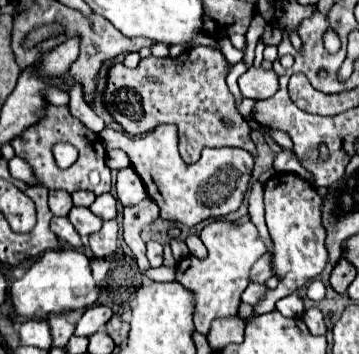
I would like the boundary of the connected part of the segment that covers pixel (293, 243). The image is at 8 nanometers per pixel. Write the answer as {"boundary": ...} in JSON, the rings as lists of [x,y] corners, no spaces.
{"boundary":[[[290,172],[274,174],[264,184],[264,206],[266,206],[266,224],[274,242],[274,274],[280,278],[276,290],[268,292],[264,300],[254,306],[254,314],[266,314],[274,310],[276,300],[288,296],[296,288],[312,282],[328,260],[324,246],[326,228],[322,226],[322,198],[318,192],[306,192],[306,182],[300,176]]]}

